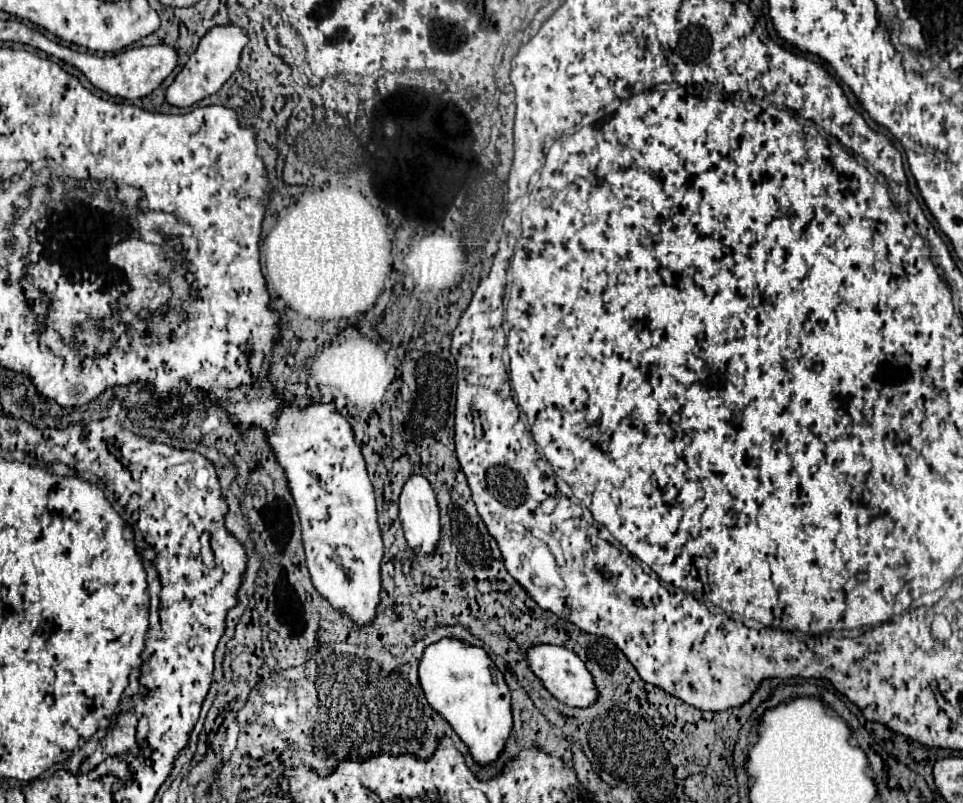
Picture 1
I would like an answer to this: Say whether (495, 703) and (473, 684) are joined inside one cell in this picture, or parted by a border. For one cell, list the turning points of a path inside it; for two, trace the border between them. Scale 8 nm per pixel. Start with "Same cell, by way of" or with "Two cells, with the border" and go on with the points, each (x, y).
Same cell, by way of (489, 690)

